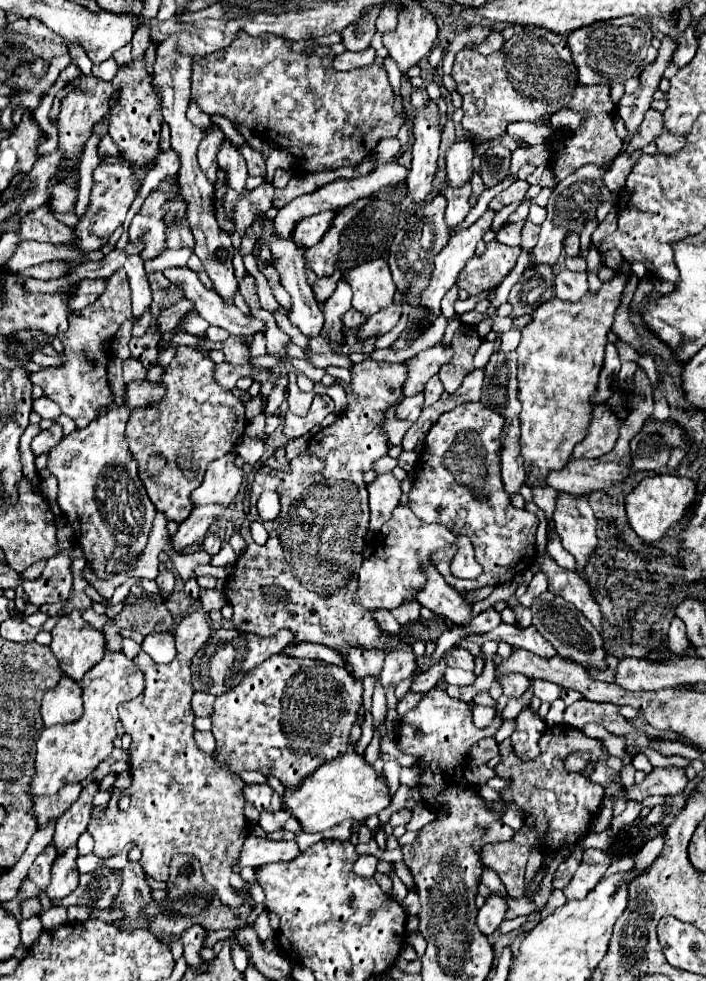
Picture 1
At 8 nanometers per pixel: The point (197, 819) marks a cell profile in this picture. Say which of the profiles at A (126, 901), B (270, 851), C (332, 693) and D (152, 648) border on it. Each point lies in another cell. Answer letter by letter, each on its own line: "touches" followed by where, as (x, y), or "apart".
A: touches (142, 867)
B: touches (240, 851)
C: touches (224, 765)
D: touches (167, 662)

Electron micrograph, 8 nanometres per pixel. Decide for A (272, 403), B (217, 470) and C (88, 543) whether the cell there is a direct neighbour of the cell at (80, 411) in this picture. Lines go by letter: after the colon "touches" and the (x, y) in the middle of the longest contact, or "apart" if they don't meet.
A: apart
B: apart
C: touches (96, 417)

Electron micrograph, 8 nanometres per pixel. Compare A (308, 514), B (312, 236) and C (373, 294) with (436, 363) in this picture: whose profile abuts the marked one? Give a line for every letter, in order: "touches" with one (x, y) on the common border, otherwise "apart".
A: touches (406, 378)
B: apart
C: apart

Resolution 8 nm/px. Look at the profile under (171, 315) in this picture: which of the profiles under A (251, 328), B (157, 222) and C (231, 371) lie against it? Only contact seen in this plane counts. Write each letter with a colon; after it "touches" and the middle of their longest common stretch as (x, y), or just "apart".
A: touches (190, 300)
B: apart
C: apart

